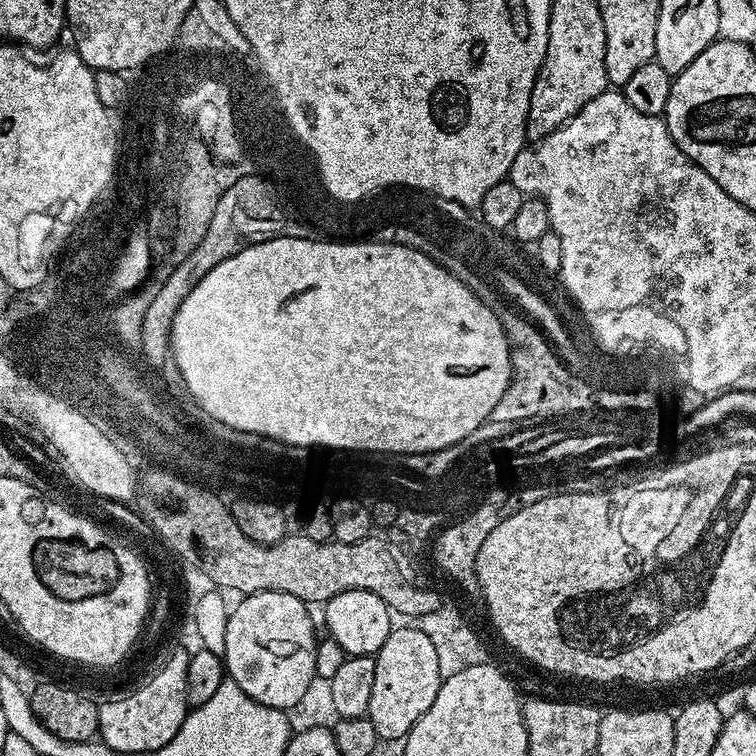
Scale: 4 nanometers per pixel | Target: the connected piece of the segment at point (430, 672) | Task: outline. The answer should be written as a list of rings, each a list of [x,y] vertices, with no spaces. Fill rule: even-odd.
[[[416,626],[410,628],[393,627],[392,632],[382,642],[379,652],[375,653],[374,691],[370,694],[367,719],[374,722],[374,730],[381,741],[403,741],[408,731],[434,706],[442,677],[438,670],[437,651],[426,636]]]

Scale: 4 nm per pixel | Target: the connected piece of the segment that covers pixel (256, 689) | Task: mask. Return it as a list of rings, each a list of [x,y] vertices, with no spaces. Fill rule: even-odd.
[[[253,592],[228,613],[224,655],[227,675],[254,702],[287,710],[305,693],[316,675],[318,633],[312,625],[309,605],[285,592]]]

